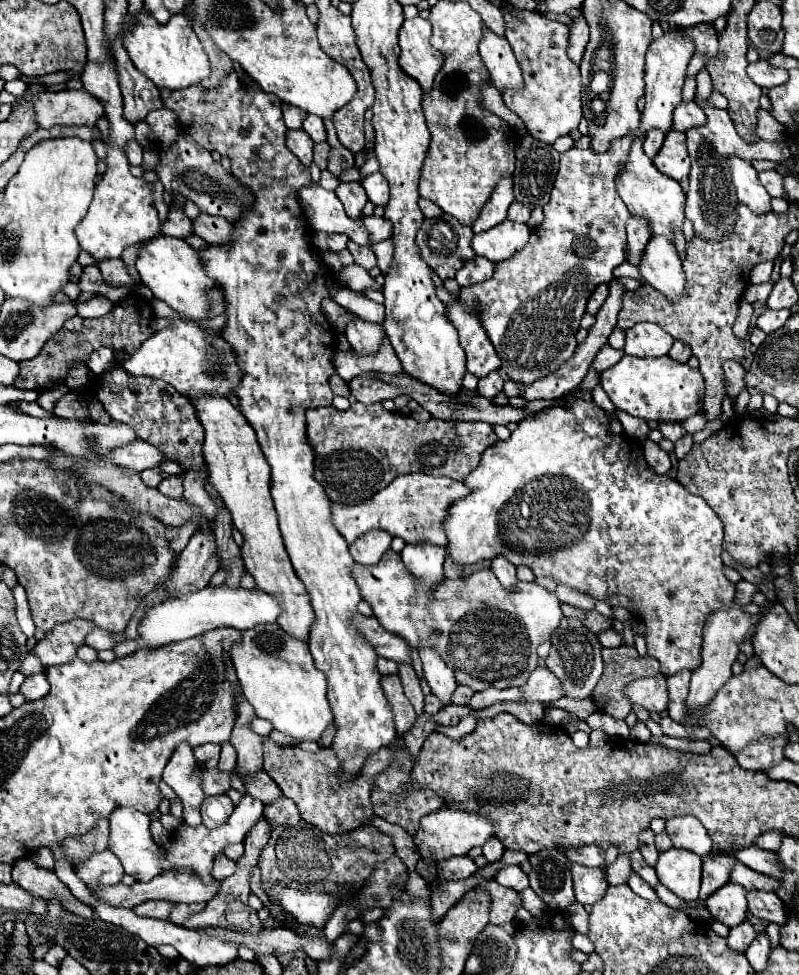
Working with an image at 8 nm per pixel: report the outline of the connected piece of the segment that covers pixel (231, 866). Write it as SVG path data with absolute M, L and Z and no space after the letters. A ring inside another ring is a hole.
M219 854L213 866L213 878L215 880L225 880L227 876L231 876L235 872L235 862L229 860L225 854Z

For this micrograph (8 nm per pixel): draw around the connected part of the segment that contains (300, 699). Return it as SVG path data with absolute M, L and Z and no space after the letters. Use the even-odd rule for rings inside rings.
M275 622L257 624L241 634L241 642L231 646L229 656L237 670L243 694L255 708L255 714L269 720L275 730L289 734L299 742L317 742L323 730L333 722L333 712L327 700L327 678L315 668L307 642L293 640L293 636L283 632Z

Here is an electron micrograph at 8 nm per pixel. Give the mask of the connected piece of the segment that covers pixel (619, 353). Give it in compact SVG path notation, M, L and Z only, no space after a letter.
M605 344L605 346L597 352L591 368L593 368L595 372L603 372L603 370L611 368L613 364L617 364L621 358L623 358L623 350L615 350L615 348L611 348L609 344Z

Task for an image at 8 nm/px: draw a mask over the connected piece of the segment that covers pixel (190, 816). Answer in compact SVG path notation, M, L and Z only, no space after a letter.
M179 744L171 760L163 770L163 780L173 788L173 792L183 802L183 821L185 824L201 824L199 806L205 798L201 790L201 768L193 756L189 744Z

